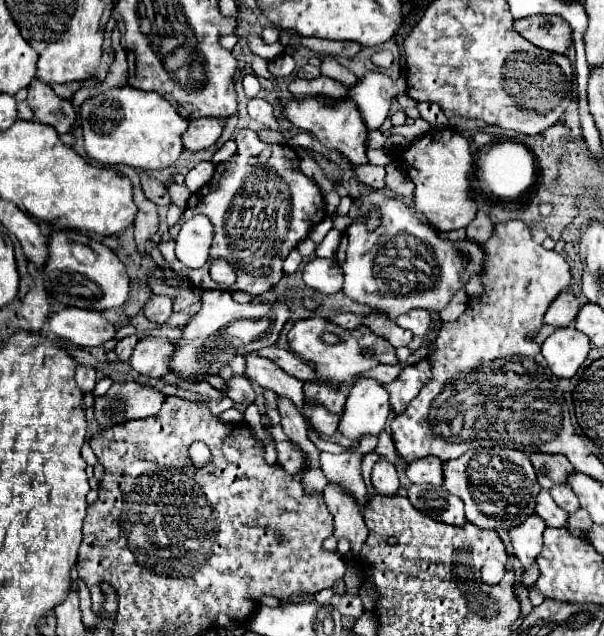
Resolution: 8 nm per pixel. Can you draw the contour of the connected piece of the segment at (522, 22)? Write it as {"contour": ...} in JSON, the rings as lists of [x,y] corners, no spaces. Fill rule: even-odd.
{"contour":[[[530,16],[514,20],[514,30],[534,46],[564,54],[572,44],[572,28],[560,16]]]}

